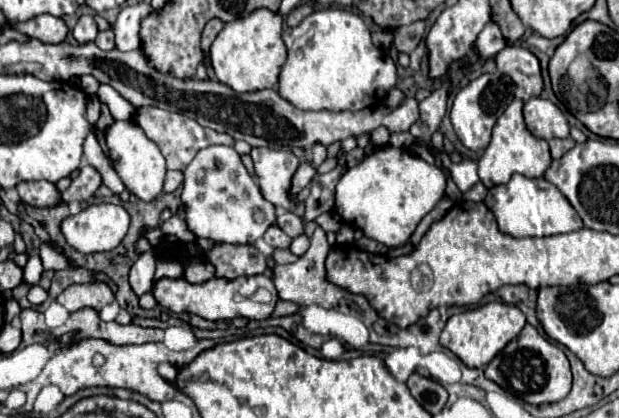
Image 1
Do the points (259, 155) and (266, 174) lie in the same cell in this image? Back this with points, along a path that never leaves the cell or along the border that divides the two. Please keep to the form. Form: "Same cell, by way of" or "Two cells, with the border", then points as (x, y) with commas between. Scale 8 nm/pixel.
Same cell, by way of (266, 163)

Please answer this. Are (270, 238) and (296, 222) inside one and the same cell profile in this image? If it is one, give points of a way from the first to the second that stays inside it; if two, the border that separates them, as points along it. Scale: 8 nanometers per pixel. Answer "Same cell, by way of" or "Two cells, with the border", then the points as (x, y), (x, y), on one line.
Two cells, with the border (276, 225), (292, 239)

